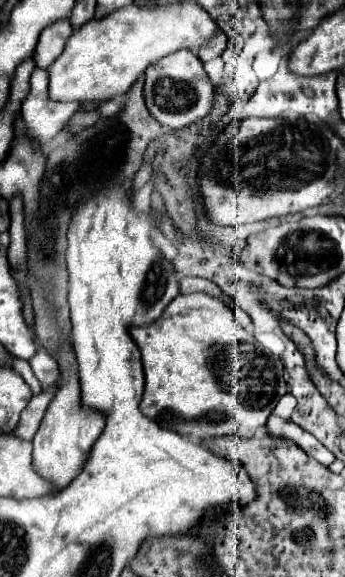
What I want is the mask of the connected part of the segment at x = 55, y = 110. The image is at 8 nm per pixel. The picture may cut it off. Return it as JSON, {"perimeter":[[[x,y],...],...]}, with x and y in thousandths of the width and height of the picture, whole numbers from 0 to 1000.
{"perimeter":[[[99,121],[87,135],[87,159],[64,173],[64,205],[81,225],[81,236],[104,239],[116,253],[133,253],[180,218],[226,194],[232,177],[162,177],[139,163],[139,125]]]}

